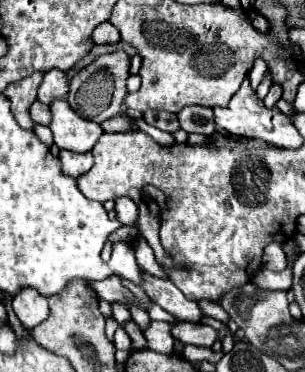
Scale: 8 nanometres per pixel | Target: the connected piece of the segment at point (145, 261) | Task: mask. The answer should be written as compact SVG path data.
M138 235L138 245L136 245L136 251L134 251L134 253L136 253L136 261L138 261L140 269L144 269L144 271L150 273L150 275L168 279L166 271L156 263L156 259L154 259L154 251L152 251L150 245L146 243L146 239L140 237L140 235Z

